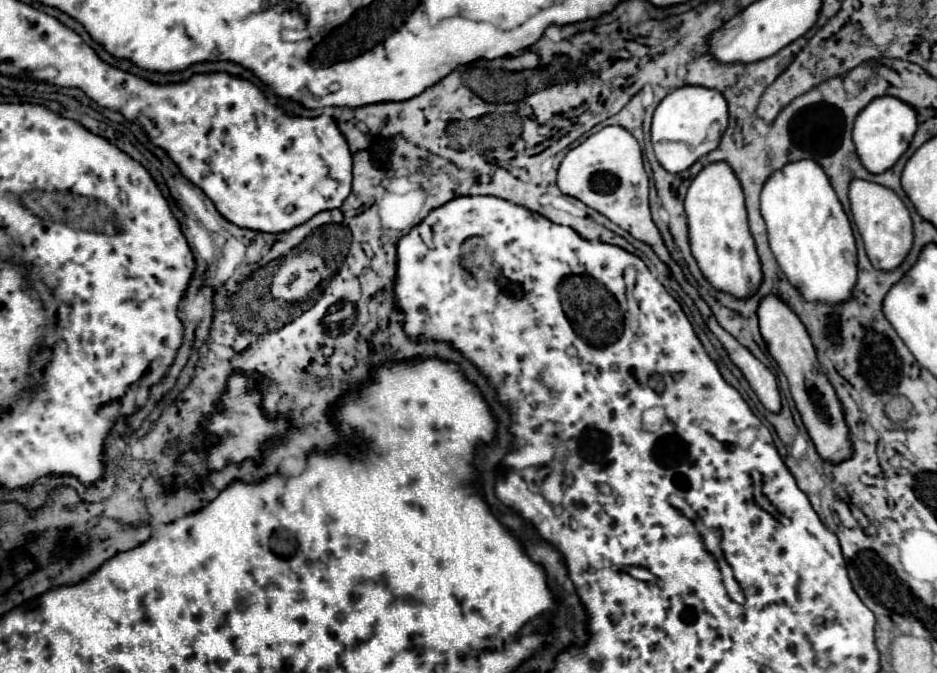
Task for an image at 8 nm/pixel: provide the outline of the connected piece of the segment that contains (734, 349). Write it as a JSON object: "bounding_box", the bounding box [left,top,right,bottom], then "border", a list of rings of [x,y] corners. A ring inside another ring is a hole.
{"bounding_box":[707,317,781,411],"border":[[[711,317],[707,321],[707,325],[717,335],[717,339],[723,343],[723,347],[727,349],[731,361],[741,369],[741,373],[745,375],[747,383],[751,385],[751,389],[755,391],[755,395],[759,397],[759,401],[769,411],[779,411],[781,409],[781,397],[779,397],[779,391],[777,391],[777,379],[775,379],[775,375],[757,357],[753,357],[747,347],[743,347],[733,335],[729,335],[717,323],[715,317]]]}

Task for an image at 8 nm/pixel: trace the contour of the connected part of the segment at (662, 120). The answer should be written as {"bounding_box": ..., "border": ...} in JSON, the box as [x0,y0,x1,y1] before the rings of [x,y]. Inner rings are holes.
{"bounding_box":[651,85,727,173],"border":[[[685,85],[671,91],[655,109],[651,125],[651,143],[657,155],[657,161],[669,173],[681,173],[691,167],[697,159],[713,151],[721,135],[727,129],[727,101],[725,97],[707,87]]]}

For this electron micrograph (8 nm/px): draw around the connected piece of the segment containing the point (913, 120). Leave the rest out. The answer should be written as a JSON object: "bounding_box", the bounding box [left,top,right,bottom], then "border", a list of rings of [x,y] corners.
{"bounding_box":[853,97,917,173],"border":[[[877,97],[873,99],[855,119],[853,141],[857,147],[857,155],[867,171],[883,173],[895,165],[895,161],[905,153],[917,129],[917,113],[905,101],[897,97]]]}

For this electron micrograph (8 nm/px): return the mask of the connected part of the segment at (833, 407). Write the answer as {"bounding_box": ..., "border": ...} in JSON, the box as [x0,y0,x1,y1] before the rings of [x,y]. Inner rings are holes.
{"bounding_box":[757,297,851,463],"border":[[[763,297],[757,309],[757,317],[763,341],[767,343],[771,357],[779,363],[781,371],[789,381],[791,397],[817,453],[833,463],[847,459],[851,455],[851,443],[847,439],[849,429],[843,419],[843,409],[835,397],[831,383],[827,381],[827,377],[819,367],[815,347],[811,343],[811,337],[807,337],[807,329],[803,329],[799,317],[795,317],[795,313],[791,313],[791,309],[787,309],[787,305],[779,301],[779,297]]]}

